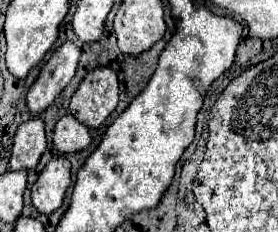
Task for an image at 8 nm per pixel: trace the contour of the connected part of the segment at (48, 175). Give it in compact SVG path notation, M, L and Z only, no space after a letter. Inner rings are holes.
M63 156L53 158L41 170L37 182L31 188L31 200L33 200L33 206L37 208L37 212L51 216L55 210L59 210L69 184L71 184L69 162Z

